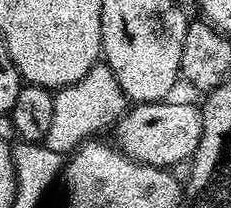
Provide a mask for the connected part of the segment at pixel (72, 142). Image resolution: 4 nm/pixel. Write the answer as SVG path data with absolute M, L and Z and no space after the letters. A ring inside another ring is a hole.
M96 65L71 87L60 87L54 92L53 125L43 138L43 144L55 150L70 153L81 143L98 136L99 131L110 128L119 122L129 100L119 87L115 74L106 65Z

